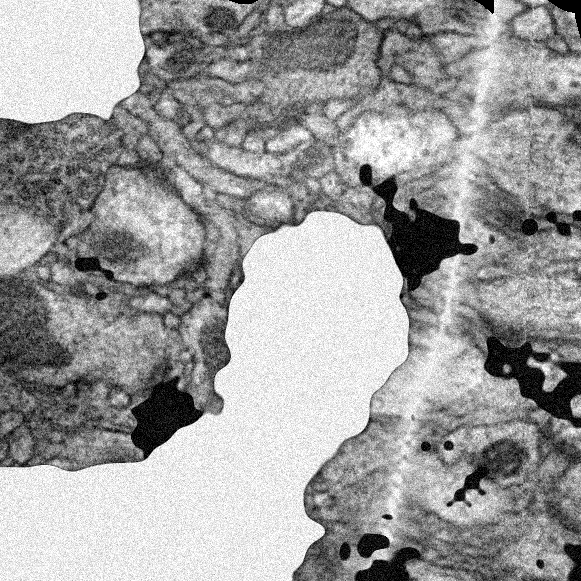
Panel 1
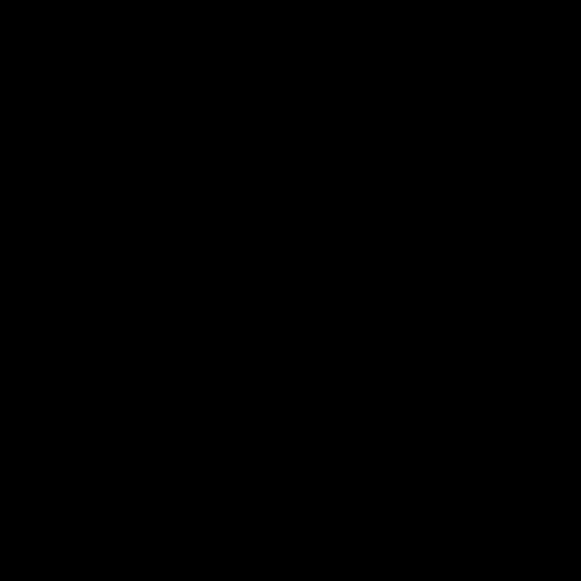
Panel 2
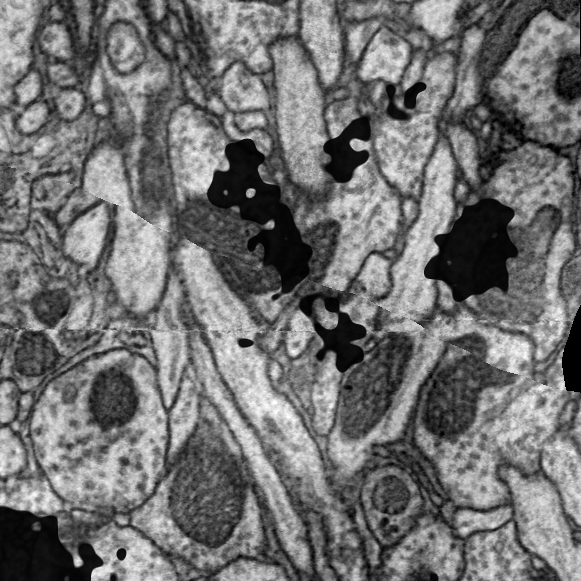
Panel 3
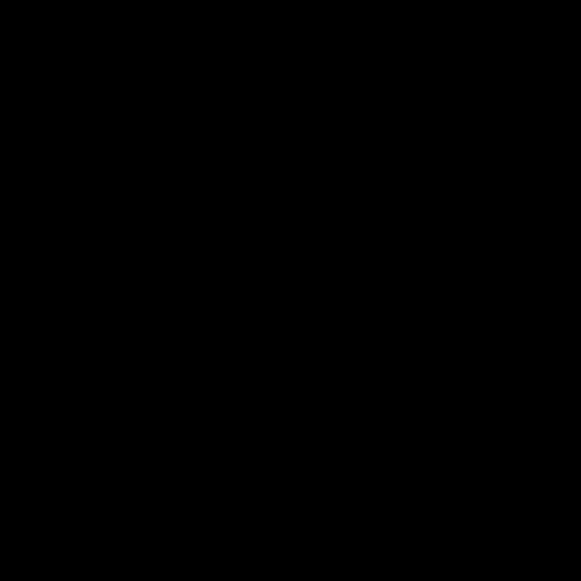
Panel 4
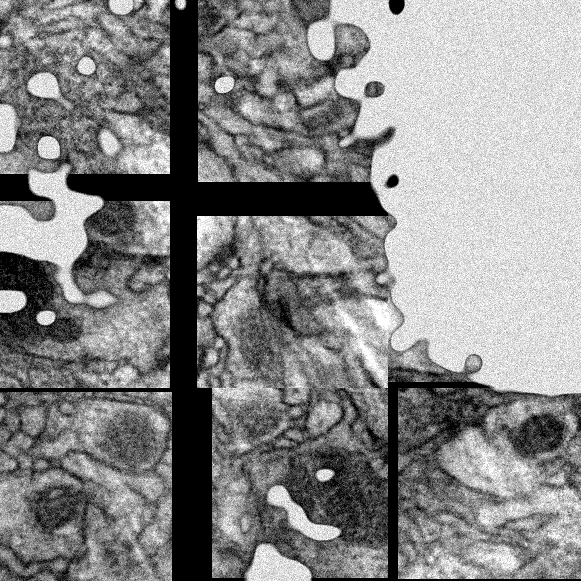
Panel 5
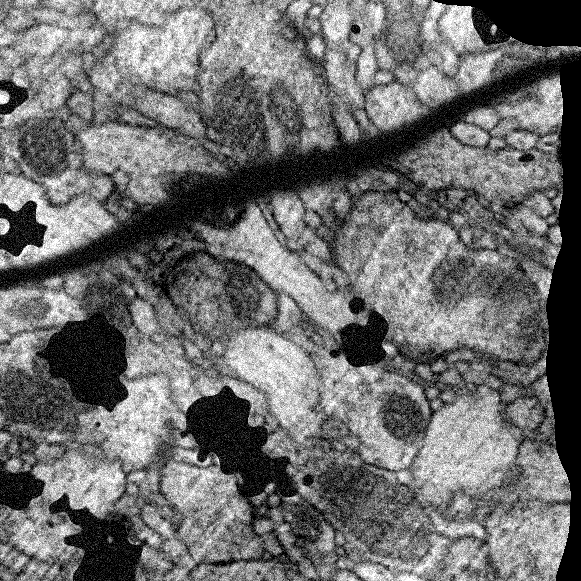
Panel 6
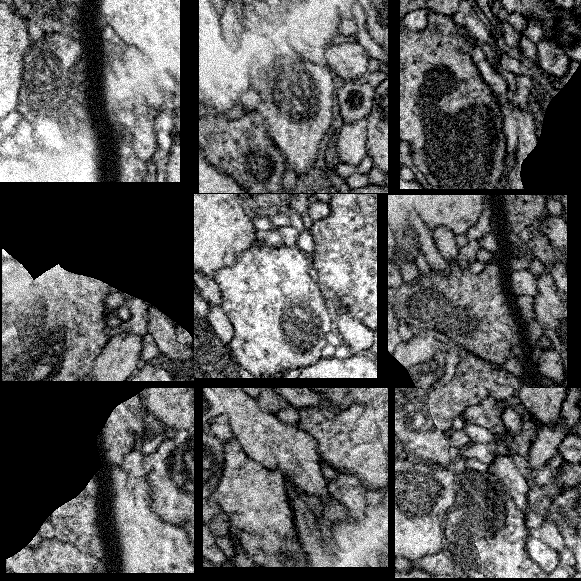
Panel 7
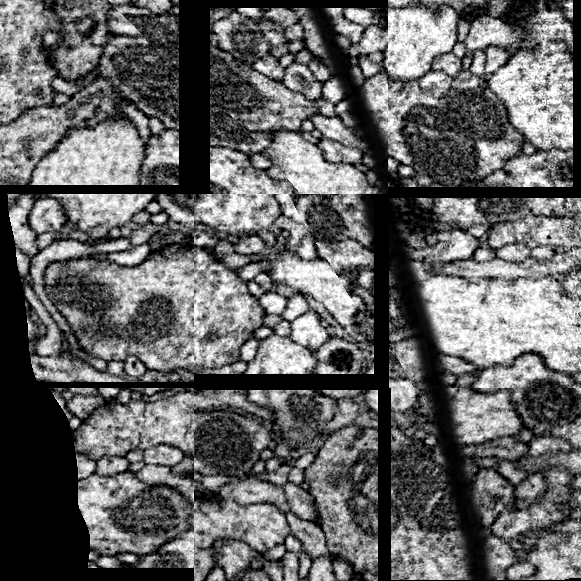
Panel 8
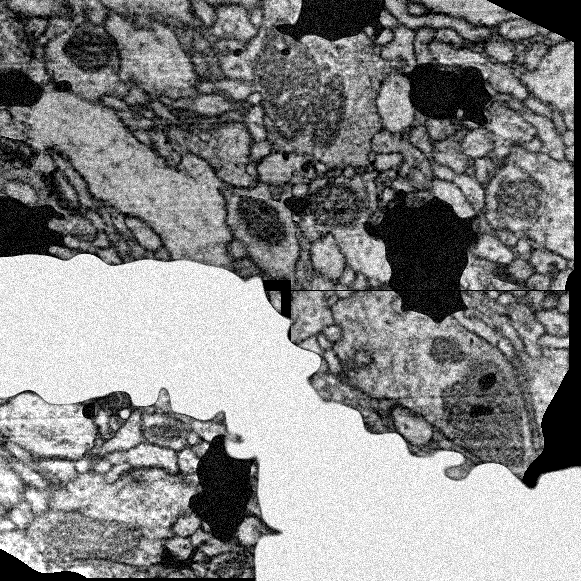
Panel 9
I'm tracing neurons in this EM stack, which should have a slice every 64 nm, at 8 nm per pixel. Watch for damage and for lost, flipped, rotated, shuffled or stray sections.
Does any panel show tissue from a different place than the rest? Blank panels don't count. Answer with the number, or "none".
3

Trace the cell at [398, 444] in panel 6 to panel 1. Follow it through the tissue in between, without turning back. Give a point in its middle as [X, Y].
[142, 234]

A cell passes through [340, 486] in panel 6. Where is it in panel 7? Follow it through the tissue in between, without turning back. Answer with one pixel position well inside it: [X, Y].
[203, 356]

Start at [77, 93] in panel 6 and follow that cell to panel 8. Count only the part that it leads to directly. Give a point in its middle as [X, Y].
[506, 448]

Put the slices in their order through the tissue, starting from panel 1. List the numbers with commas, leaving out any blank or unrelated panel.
1, 5, 9, 7, 8, 6

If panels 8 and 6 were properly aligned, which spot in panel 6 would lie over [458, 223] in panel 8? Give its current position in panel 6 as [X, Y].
[67, 294]

